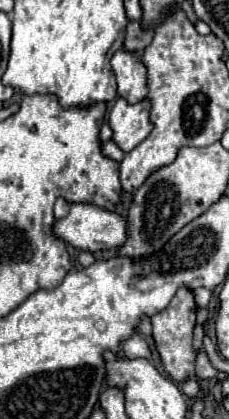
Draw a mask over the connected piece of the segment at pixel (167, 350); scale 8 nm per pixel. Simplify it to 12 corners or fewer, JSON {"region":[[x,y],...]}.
{"region":[[180,287],[152,315],[152,339],[172,381],[194,379],[196,301]]}

